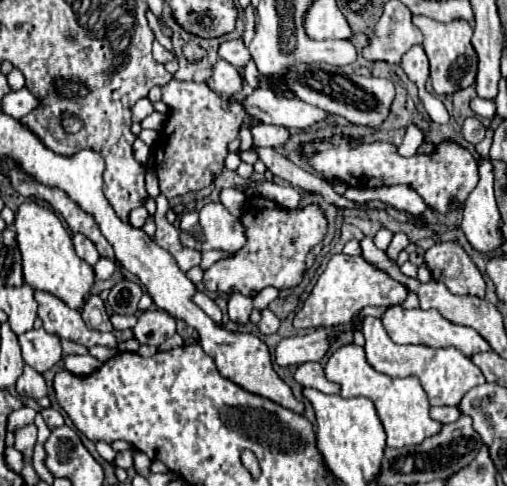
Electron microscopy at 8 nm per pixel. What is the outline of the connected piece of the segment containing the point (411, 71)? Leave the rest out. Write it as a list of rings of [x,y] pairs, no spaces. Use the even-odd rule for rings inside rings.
[[[420,45],[410,47],[410,49],[402,55],[400,67],[404,69],[404,73],[406,73],[420,89],[424,89],[424,83],[426,83],[430,71],[428,71],[426,53],[424,53],[424,49],[422,49]]]

